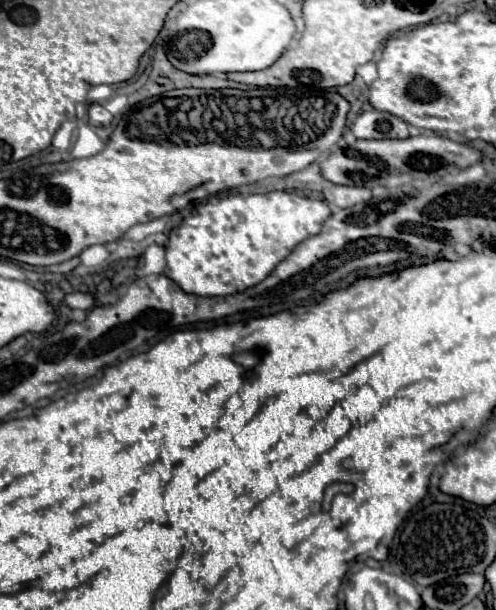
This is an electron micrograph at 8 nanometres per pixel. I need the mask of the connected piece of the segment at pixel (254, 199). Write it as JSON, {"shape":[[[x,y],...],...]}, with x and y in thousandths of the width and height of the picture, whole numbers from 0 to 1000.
{"shape":[[[577,313],[496,323],[464,320],[427,333],[399,333],[391,349],[343,382],[331,451],[375,480],[415,487],[480,480],[488,467],[520,467],[601,398],[645,382],[665,349],[653,330]]]}

